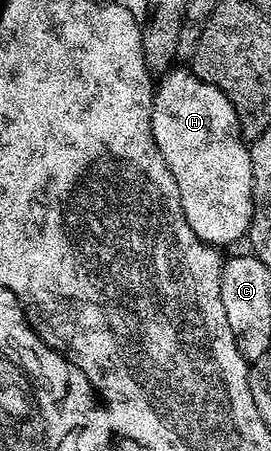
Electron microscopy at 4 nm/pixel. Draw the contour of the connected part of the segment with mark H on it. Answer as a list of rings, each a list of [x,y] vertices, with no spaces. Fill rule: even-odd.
[[[170,68],[156,82],[155,92],[153,94],[153,110],[151,111],[151,131],[153,132],[153,138],[163,155],[163,159],[167,163],[167,167],[171,171],[171,175],[175,175],[175,183],[179,187],[179,199],[183,203],[183,215],[187,219],[187,223],[191,223],[191,231],[195,231],[195,235],[199,240],[204,241],[207,245],[214,247],[233,245],[240,237],[242,240],[248,234],[249,225],[253,222],[253,176],[251,175],[250,146],[247,144],[245,138],[241,136],[241,128],[237,122],[235,107],[231,107],[227,95],[223,95],[223,91],[219,91],[219,87],[215,87],[211,83],[203,83],[203,79],[196,77],[192,68],[177,68]]]

